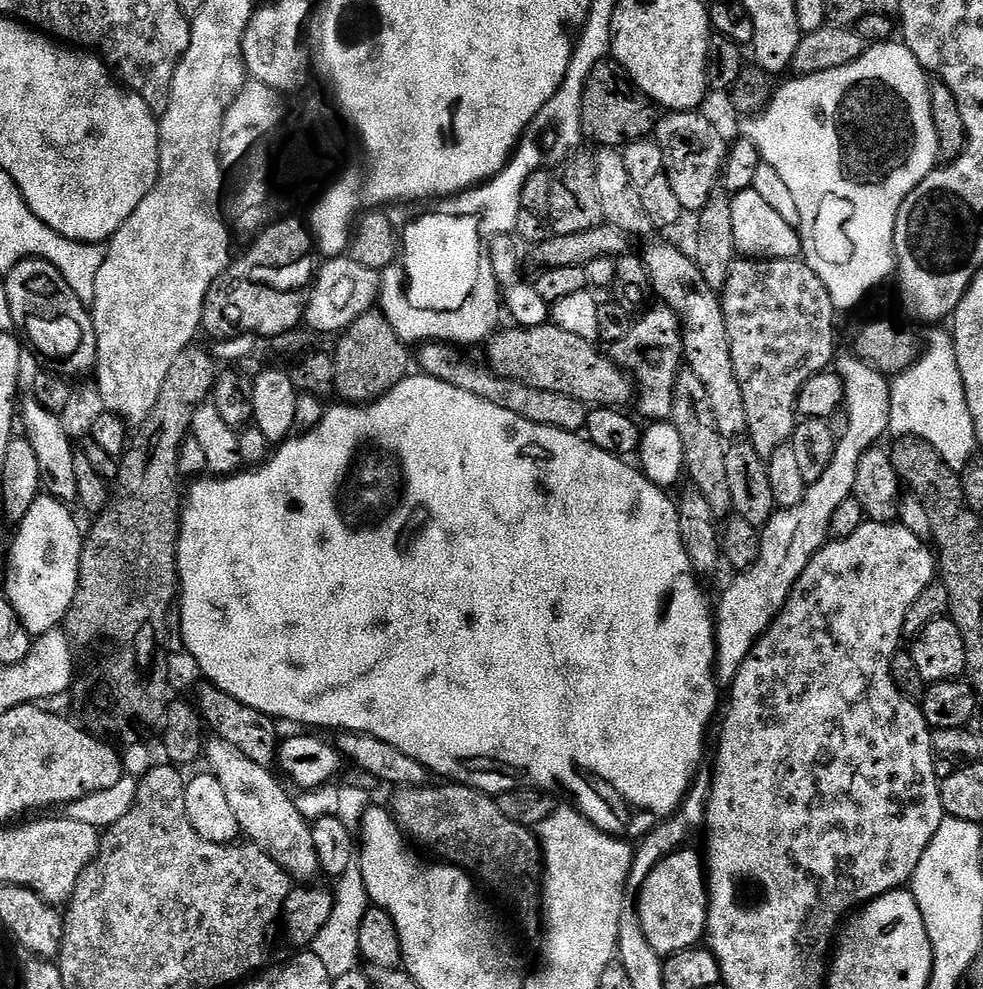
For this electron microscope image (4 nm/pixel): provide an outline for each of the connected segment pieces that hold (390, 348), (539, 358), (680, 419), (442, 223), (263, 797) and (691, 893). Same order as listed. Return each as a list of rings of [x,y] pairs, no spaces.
[[[380,310],[362,314],[345,328],[334,347],[335,393],[349,403],[371,403],[390,391],[409,373],[412,356],[409,345],[400,340]]]
[[[553,322],[542,326],[534,326],[533,328],[511,327],[506,329],[505,332],[503,330],[497,331],[486,344],[486,347],[488,347],[487,363],[492,371],[498,375],[504,376],[508,380],[517,380],[538,390],[573,396],[574,399],[580,400],[583,404],[589,406],[623,409],[628,406],[624,404],[630,403],[631,400],[633,403],[634,381],[632,377],[614,363],[607,351],[599,352],[593,341],[580,338],[567,330],[562,330]]]
[[[683,369],[675,382],[674,406],[670,422],[682,438],[685,467],[691,483],[699,489],[718,518],[727,517],[732,511],[729,484],[726,483],[727,439],[717,428],[714,408],[710,403],[706,386],[691,369]]]
[[[424,214],[421,220],[416,220],[408,229],[402,232],[402,252],[408,254],[408,268],[415,281],[412,287],[412,299],[421,307],[454,308],[464,296],[468,296],[468,289],[472,288],[472,281],[476,277],[476,265],[479,255],[484,248],[477,244],[477,235],[482,230],[476,226],[476,220],[448,220],[448,216],[432,216]]]
[[[212,738],[207,741],[207,760],[209,766],[212,767],[209,768],[211,775],[217,776],[222,782],[222,790],[226,790],[226,798],[230,802],[230,807],[234,809],[234,818],[238,818],[241,833],[251,843],[269,852],[286,869],[289,875],[297,881],[315,881],[312,879],[318,874],[321,875],[322,869],[309,821],[307,819],[304,821],[304,816],[300,813],[299,806],[288,797],[287,790],[268,773],[271,771],[258,762],[250,762],[250,758],[246,758],[246,754],[242,754],[242,750],[238,750],[238,746],[230,746],[230,742],[219,738]]]
[[[684,851],[671,852],[665,860],[658,862],[658,866],[654,866],[654,870],[650,870],[646,882],[638,890],[638,896],[640,896],[640,905],[638,905],[640,925],[646,934],[646,942],[650,942],[650,946],[654,946],[654,950],[662,958],[670,957],[675,952],[681,952],[687,948],[697,947],[706,936],[708,926],[706,864],[701,853],[699,856],[696,852]]]

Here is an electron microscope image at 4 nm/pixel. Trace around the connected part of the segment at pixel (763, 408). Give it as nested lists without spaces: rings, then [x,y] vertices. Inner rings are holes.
[[[800,258],[769,261],[736,259],[722,289],[721,304],[727,318],[734,372],[746,402],[746,436],[754,450],[758,450],[760,457],[767,462],[776,450],[791,441],[795,433],[798,423],[796,403],[802,386],[806,386],[814,374],[825,371],[835,359],[838,312],[820,276]]]

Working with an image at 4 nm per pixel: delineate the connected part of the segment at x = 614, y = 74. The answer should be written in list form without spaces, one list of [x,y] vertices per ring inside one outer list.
[[[605,58],[594,66],[594,70],[590,70],[590,78],[584,82],[582,94],[582,130],[589,141],[592,139],[596,146],[619,149],[635,140],[651,137],[656,131],[657,123],[658,105],[633,82],[632,77],[615,59]]]

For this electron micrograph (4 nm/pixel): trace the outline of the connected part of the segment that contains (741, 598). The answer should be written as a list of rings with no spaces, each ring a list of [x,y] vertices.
[[[849,354],[835,361],[834,371],[844,384],[844,403],[849,416],[847,433],[836,441],[833,458],[825,473],[804,491],[798,506],[777,508],[760,529],[758,562],[745,572],[736,572],[728,589],[715,605],[716,622],[716,675],[719,683],[731,685],[736,671],[746,662],[750,650],[762,638],[764,631],[776,621],[776,616],[790,598],[802,570],[810,566],[814,554],[829,543],[830,518],[841,502],[853,496],[854,478],[858,475],[858,462],[868,448],[877,447],[883,436],[889,435],[890,394],[889,377],[871,368],[865,360]]]

